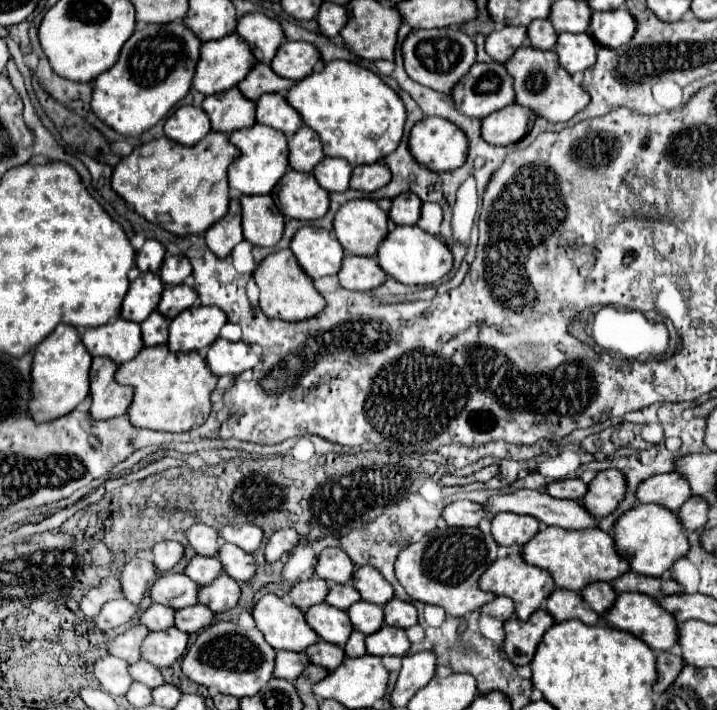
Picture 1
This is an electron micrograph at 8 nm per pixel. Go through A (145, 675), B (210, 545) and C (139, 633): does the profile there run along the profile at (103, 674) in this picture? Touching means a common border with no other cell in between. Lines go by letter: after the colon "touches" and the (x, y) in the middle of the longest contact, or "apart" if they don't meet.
A: touches (129, 674)
B: apart
C: touches (120, 658)

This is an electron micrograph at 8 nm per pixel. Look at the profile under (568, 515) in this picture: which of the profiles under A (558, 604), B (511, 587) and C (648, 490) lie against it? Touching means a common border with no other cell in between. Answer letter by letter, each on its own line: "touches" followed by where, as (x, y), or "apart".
A: apart
B: apart
C: apart

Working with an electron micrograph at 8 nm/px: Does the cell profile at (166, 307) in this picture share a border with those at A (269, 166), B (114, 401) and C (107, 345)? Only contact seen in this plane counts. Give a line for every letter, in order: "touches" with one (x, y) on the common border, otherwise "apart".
A: apart
B: apart
C: apart

